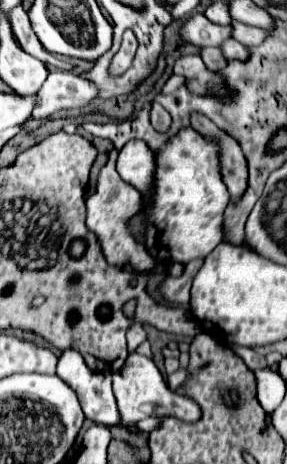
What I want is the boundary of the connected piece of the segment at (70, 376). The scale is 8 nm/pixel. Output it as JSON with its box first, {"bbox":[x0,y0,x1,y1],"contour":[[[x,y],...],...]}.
{"bbox":[58,349,120,425],"contour":[[[68,349],[58,359],[58,375],[80,395],[86,419],[102,425],[120,423],[120,413],[112,395],[112,377],[108,371],[88,369],[82,355]]]}

